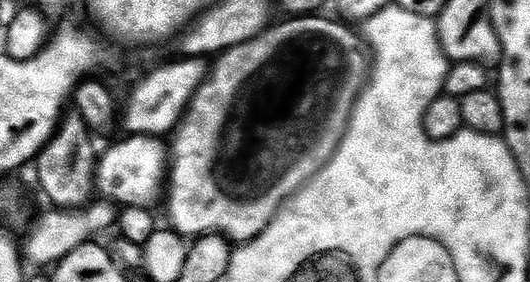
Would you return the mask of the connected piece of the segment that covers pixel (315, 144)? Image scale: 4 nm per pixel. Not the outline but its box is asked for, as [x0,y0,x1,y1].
[169,17,369,244]

